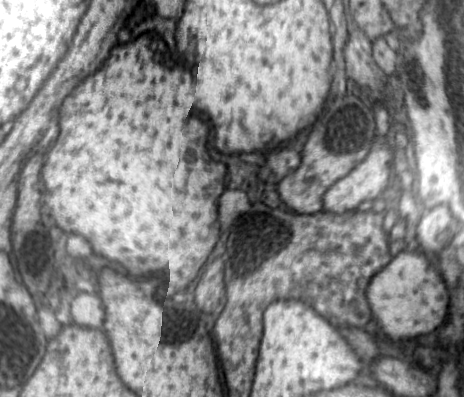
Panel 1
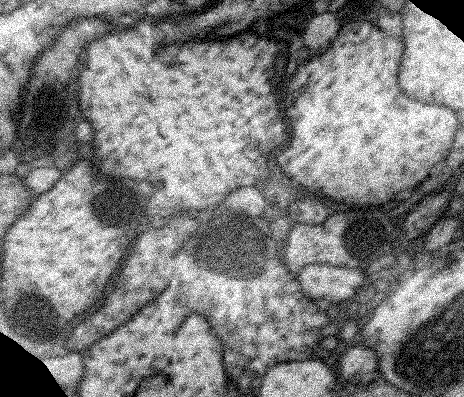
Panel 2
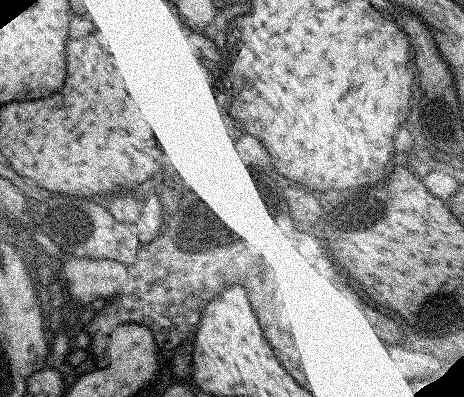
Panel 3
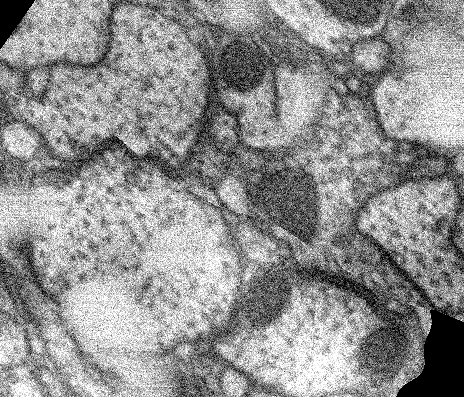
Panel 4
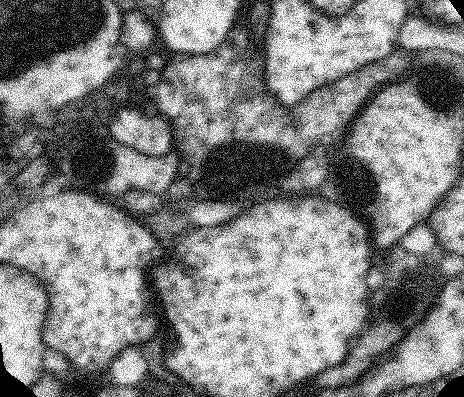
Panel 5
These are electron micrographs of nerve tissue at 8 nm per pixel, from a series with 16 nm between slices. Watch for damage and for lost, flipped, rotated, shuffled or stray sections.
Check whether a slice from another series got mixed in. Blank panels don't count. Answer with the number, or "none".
none

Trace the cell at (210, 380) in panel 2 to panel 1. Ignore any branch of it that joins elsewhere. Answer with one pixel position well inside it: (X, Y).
(297, 355)

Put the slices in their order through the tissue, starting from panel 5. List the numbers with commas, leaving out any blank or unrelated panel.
5, 4, 2, 3, 1

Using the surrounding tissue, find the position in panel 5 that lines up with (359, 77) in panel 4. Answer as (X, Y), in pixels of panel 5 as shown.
(151, 52)

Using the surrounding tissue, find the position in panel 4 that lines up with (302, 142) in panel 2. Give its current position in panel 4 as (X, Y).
(153, 146)

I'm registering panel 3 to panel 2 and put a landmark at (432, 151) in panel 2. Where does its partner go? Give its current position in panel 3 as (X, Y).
(13, 145)

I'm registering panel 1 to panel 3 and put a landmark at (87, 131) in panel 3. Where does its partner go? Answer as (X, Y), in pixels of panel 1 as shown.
(258, 62)

